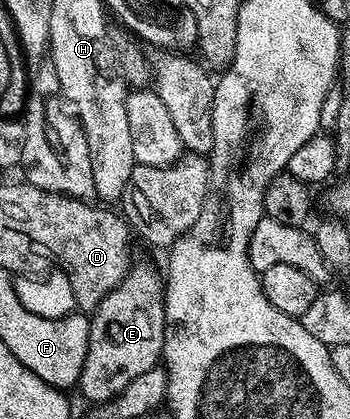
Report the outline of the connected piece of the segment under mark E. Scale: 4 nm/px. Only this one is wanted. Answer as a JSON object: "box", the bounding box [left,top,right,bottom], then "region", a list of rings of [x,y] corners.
{"box":[79,261,165,403],"region":[[[149,261],[130,264],[125,278],[98,303],[89,317],[89,342],[79,390],[92,403],[109,401],[125,390],[143,371],[158,368],[165,351],[165,283],[163,273]]]}

